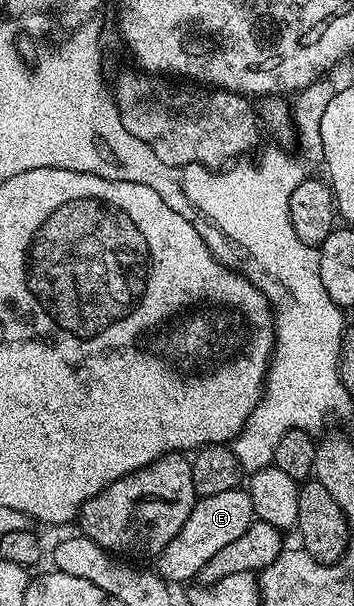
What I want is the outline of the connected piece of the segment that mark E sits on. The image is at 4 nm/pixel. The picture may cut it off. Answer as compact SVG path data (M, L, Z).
M237 488L230 492L218 492L218 496L200 498L194 504L190 516L186 516L186 524L182 524L178 536L174 536L174 540L170 540L170 544L166 544L166 548L155 559L155 573L169 584L191 583L200 570L210 564L210 559L222 548L226 548L226 544L238 540L238 536L242 536L242 532L246 532L253 521L251 497L247 489Z

